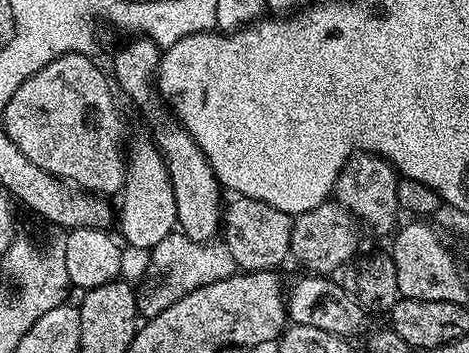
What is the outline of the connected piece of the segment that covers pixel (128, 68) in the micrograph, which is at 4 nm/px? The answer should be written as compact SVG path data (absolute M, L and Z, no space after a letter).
M141 37L131 38L129 41L126 41L126 44L114 55L114 75L112 71L112 79L116 84L117 90L121 92L121 94L123 91L123 93L150 118L150 131L154 134L155 143L153 143L153 146L156 148L158 154L166 161L168 177L172 181L172 193L176 197L177 230L185 234L193 242L209 243L219 234L222 226L222 217L224 214L224 198L222 199L222 195L224 196L224 188L222 184L218 182L218 177L215 175L212 165L208 161L206 152L200 149L200 145L190 136L188 129L183 127L164 106L164 100L162 96L158 94L158 88L156 86L159 58L160 49L151 39L143 39Z

